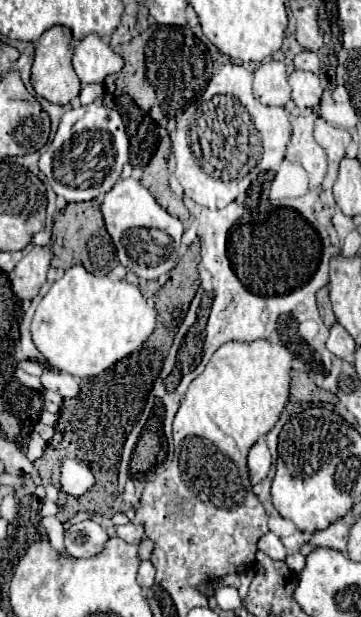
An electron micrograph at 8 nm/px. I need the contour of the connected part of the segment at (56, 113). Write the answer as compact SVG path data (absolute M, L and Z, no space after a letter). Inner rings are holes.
M38 97L38 101L40 101L42 107L48 111L51 120L50 140L53 140L61 117L66 113L66 111L68 111L68 109L70 109L70 107L72 107L72 105L58 105L58 103L52 103L52 101L44 99L44 97Z

